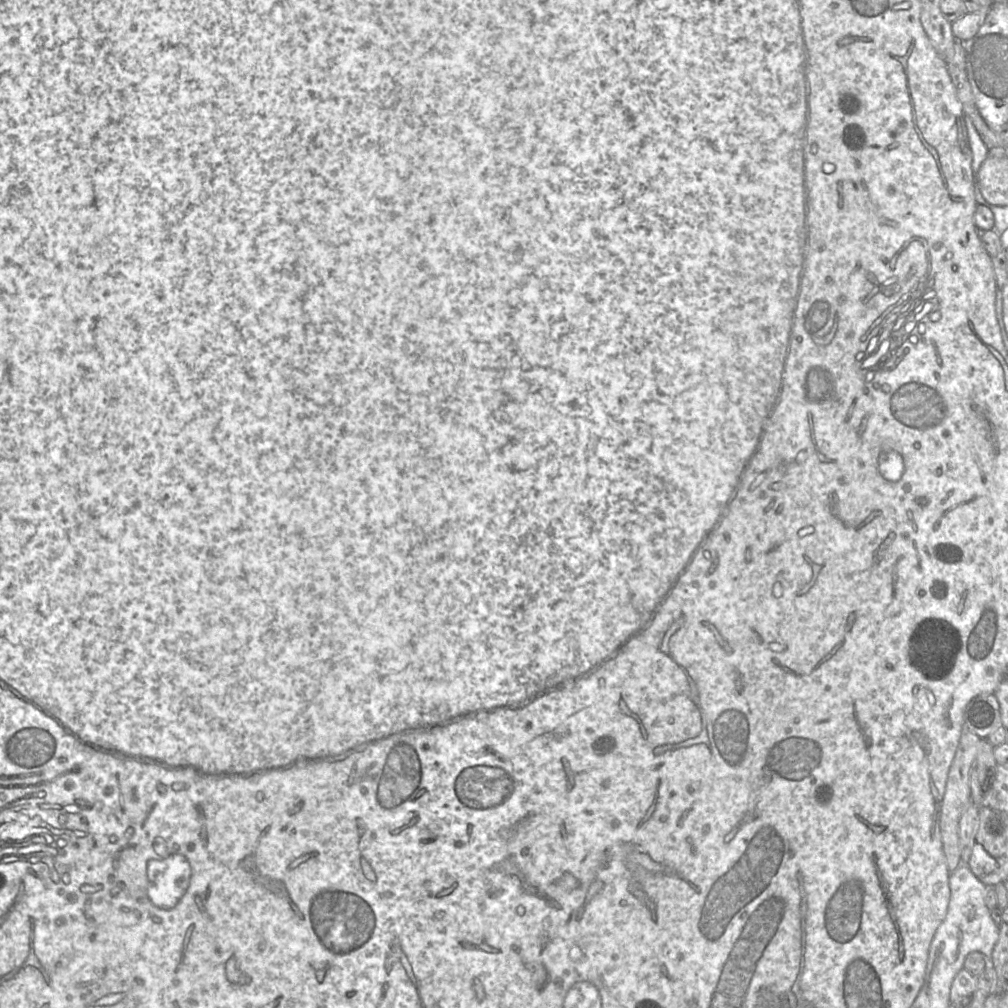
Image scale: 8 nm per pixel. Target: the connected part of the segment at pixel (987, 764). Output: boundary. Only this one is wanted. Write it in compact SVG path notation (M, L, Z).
M981 739L978 753L970 771L971 803L984 807L985 794L992 786L998 765L993 752L994 747L987 739Z

